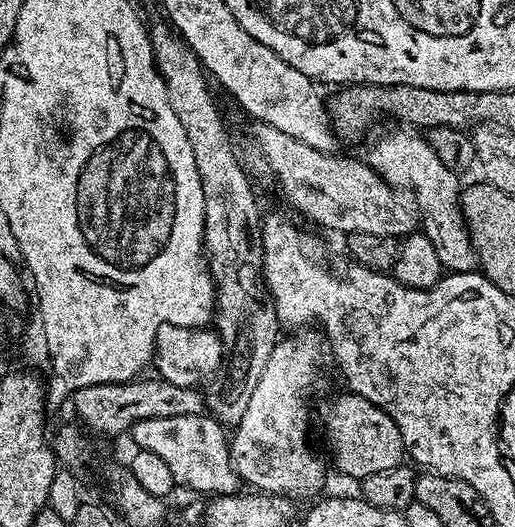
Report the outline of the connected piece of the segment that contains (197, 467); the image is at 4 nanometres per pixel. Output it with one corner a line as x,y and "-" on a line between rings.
183,414
179,418
147,418
134,424
131,437
143,452
159,454
175,474
175,482
182,489
209,492
210,497
232,496
238,491
239,477
235,461
229,454
230,437
226,429
208,414

